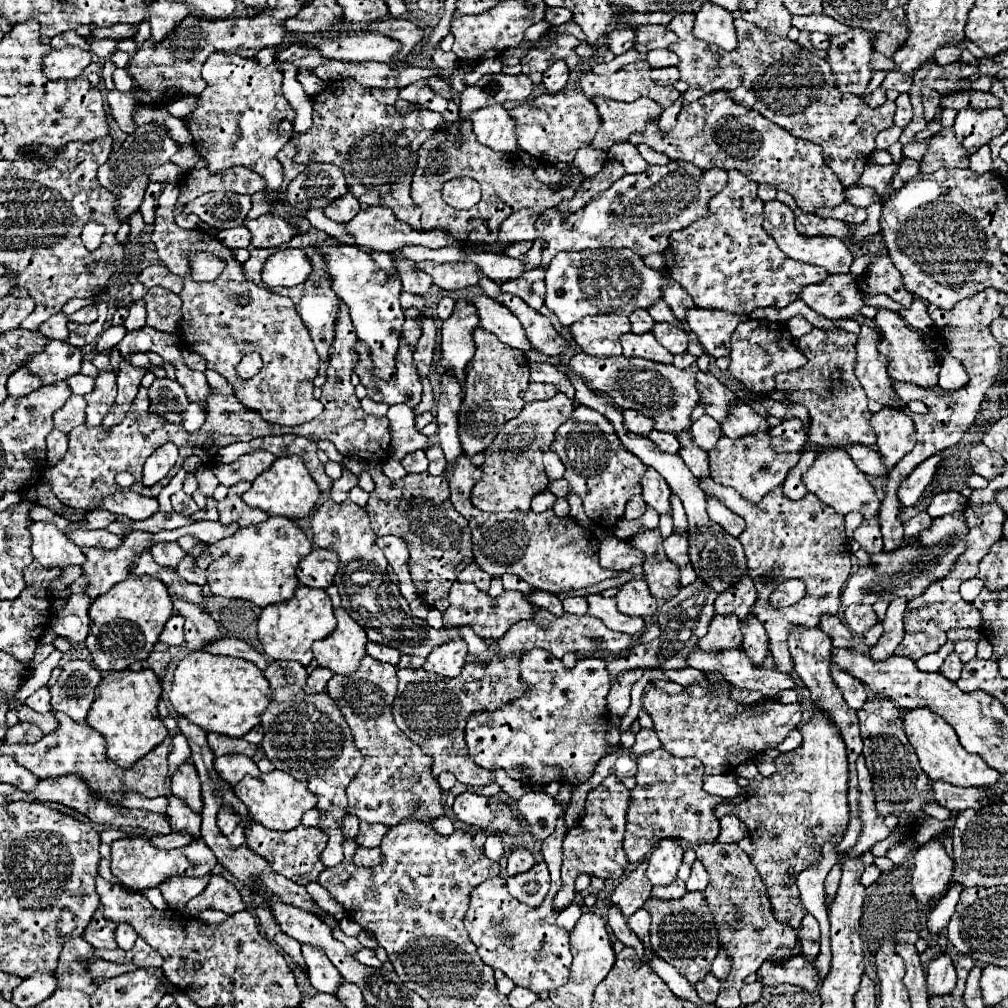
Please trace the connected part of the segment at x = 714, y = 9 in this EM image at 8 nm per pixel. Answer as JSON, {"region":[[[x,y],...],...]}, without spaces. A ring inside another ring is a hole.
{"region":[[[705,2],[703,8],[697,12],[693,34],[695,38],[705,40],[709,44],[717,44],[729,52],[737,46],[737,32],[733,26],[731,12],[711,2]]]}

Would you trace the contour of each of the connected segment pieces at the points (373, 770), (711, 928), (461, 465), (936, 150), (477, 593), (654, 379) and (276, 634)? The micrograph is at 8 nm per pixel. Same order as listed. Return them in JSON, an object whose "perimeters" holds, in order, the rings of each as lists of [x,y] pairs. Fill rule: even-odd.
{"perimeters":[[[[365,656],[357,672],[333,676],[327,682],[327,694],[343,712],[355,748],[363,756],[359,772],[347,786],[347,812],[363,822],[381,822],[385,826],[393,826],[405,818],[419,818],[417,804],[423,804],[433,820],[443,816],[445,806],[441,802],[441,788],[431,776],[431,758],[427,758],[393,722],[391,706],[397,694],[395,666]],[[415,776],[419,776],[419,780],[415,780]]],[[[687,892],[679,902],[663,902],[659,898],[649,898],[647,906],[643,906],[653,922],[651,922],[651,948],[671,966],[677,968],[681,976],[695,986],[703,976],[709,974],[711,962],[719,952],[717,930],[707,908],[703,892]]],[[[459,456],[455,474],[449,478],[449,490],[455,510],[469,520],[469,528],[473,534],[473,554],[481,570],[485,570],[491,576],[501,576],[509,572],[523,578],[535,590],[547,590],[553,594],[581,590],[623,574],[607,570],[599,564],[597,538],[593,536],[591,530],[579,526],[571,516],[557,518],[553,510],[547,510],[543,514],[535,512],[491,514],[477,510],[471,504],[469,496],[479,478],[481,472],[477,470],[477,466],[473,466],[465,456]]],[[[943,128],[931,138],[927,152],[921,160],[919,174],[927,176],[937,172],[939,168],[967,168],[967,166],[969,166],[969,154],[957,142],[953,130]]],[[[455,582],[455,586],[451,588],[449,608],[443,612],[443,622],[447,628],[469,626],[483,640],[497,640],[507,632],[511,624],[519,620],[527,620],[527,618],[533,618],[533,606],[531,602],[527,602],[527,598],[521,592],[503,592],[503,596],[491,600],[475,584],[461,584],[461,582]]],[[[575,354],[567,364],[575,374],[591,382],[591,390],[605,394],[613,406],[625,410],[637,410],[655,420],[655,430],[679,434],[691,426],[691,412],[699,402],[697,390],[697,364],[689,368],[675,368],[673,364],[659,364],[645,358],[627,358],[627,356],[609,356],[595,358],[587,354]]],[[[299,586],[295,590],[295,598],[265,606],[259,616],[259,640],[263,644],[263,650],[273,660],[295,660],[301,666],[309,666],[313,660],[311,644],[317,640],[327,638],[337,626],[337,620],[333,616],[333,606],[325,590],[315,590],[307,586]]]]}

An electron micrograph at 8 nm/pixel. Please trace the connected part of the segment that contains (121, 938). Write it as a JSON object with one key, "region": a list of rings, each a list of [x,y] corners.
{"region":[[[119,924],[115,930],[115,940],[121,950],[131,950],[131,946],[137,940],[137,932],[129,924]]]}

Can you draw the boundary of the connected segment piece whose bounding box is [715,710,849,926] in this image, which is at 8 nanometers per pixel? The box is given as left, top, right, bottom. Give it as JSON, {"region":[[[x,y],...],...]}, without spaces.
{"region":[[[815,710],[813,718],[801,726],[801,734],[801,746],[775,758],[777,772],[763,778],[755,794],[745,798],[735,808],[725,808],[725,804],[715,808],[715,816],[723,818],[725,814],[735,814],[747,824],[755,842],[751,862],[767,886],[773,914],[779,922],[789,922],[791,926],[801,924],[805,908],[797,902],[797,886],[793,884],[795,878],[789,878],[787,870],[793,868],[795,874],[799,874],[819,858],[823,842],[829,838],[841,842],[843,830],[849,822],[849,770],[839,728],[833,726],[833,720],[823,710]]]}

